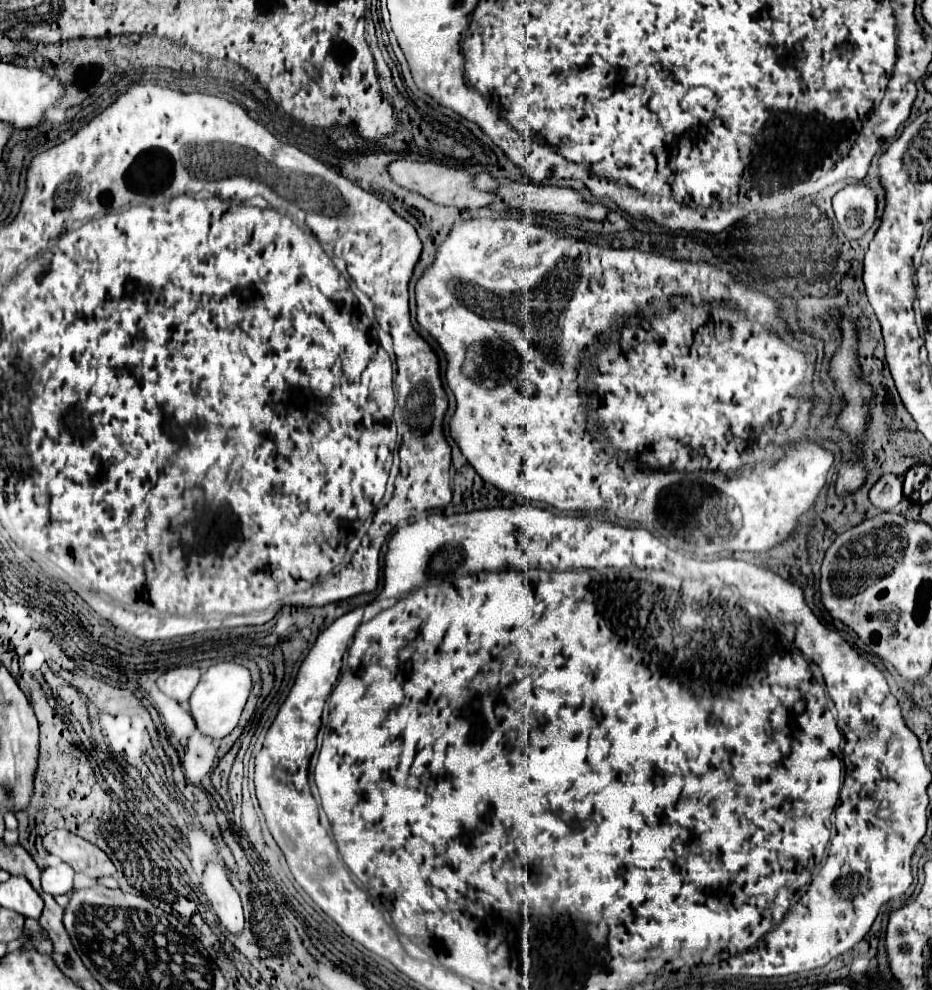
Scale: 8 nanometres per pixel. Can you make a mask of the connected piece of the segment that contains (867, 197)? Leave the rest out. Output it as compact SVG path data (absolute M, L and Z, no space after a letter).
M851 182L833 196L839 228L849 240L859 240L877 220L877 192L861 182Z

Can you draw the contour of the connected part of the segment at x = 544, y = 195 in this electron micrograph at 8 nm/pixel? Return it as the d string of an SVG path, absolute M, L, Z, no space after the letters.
M511 182L511 184L497 188L495 194L501 196L501 200L505 200L509 206L525 208L533 212L571 214L571 216L585 216L593 220L605 220L609 214L609 208L605 204L587 202L573 188Z

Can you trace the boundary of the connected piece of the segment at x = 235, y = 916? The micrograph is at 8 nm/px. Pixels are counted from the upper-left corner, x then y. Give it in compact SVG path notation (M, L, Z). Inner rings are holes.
M211 860L203 870L201 888L205 896L209 898L211 906L215 908L219 920L225 924L229 932L241 932L243 930L243 908L237 890L231 886L227 866L219 860Z

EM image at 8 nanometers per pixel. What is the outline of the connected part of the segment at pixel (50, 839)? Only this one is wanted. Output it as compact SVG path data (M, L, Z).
M65 830L49 832L43 838L43 846L49 854L55 854L67 862L75 872L81 872L93 880L115 874L115 866L103 850Z

